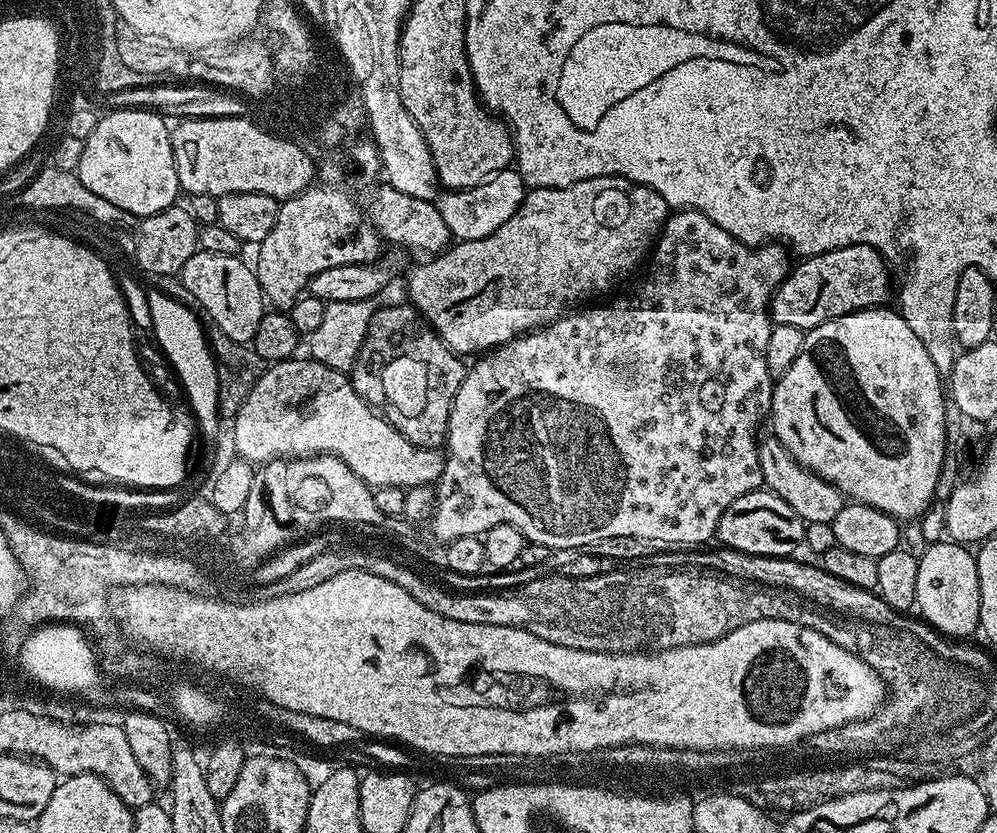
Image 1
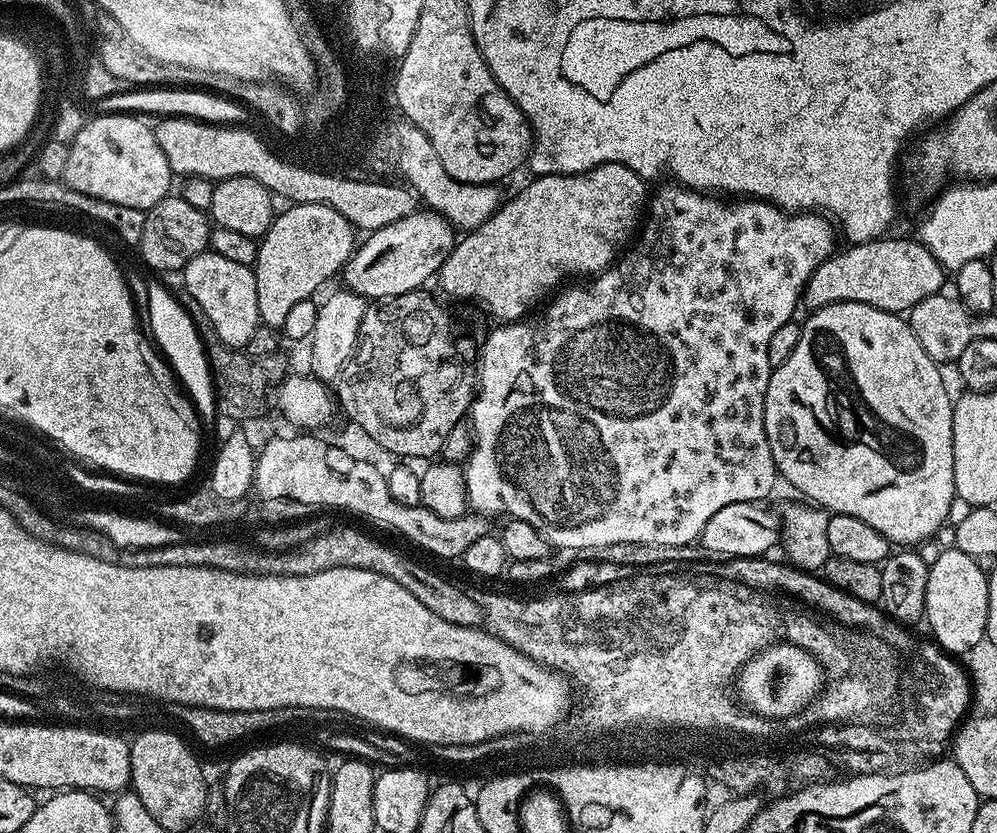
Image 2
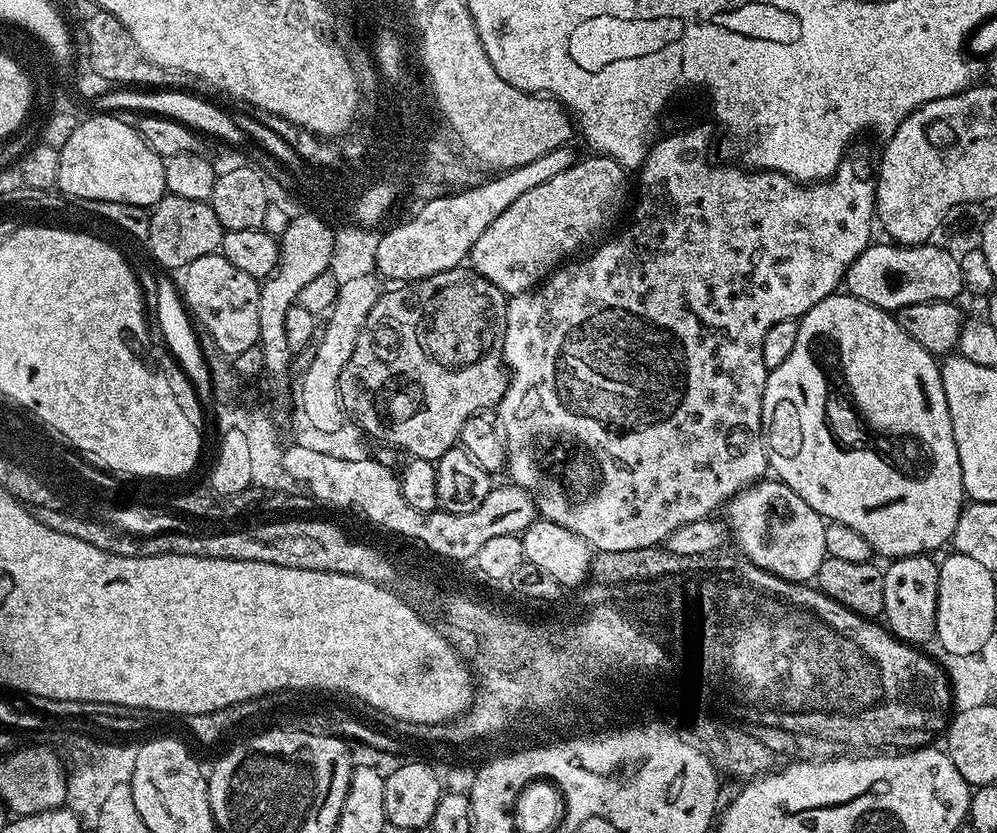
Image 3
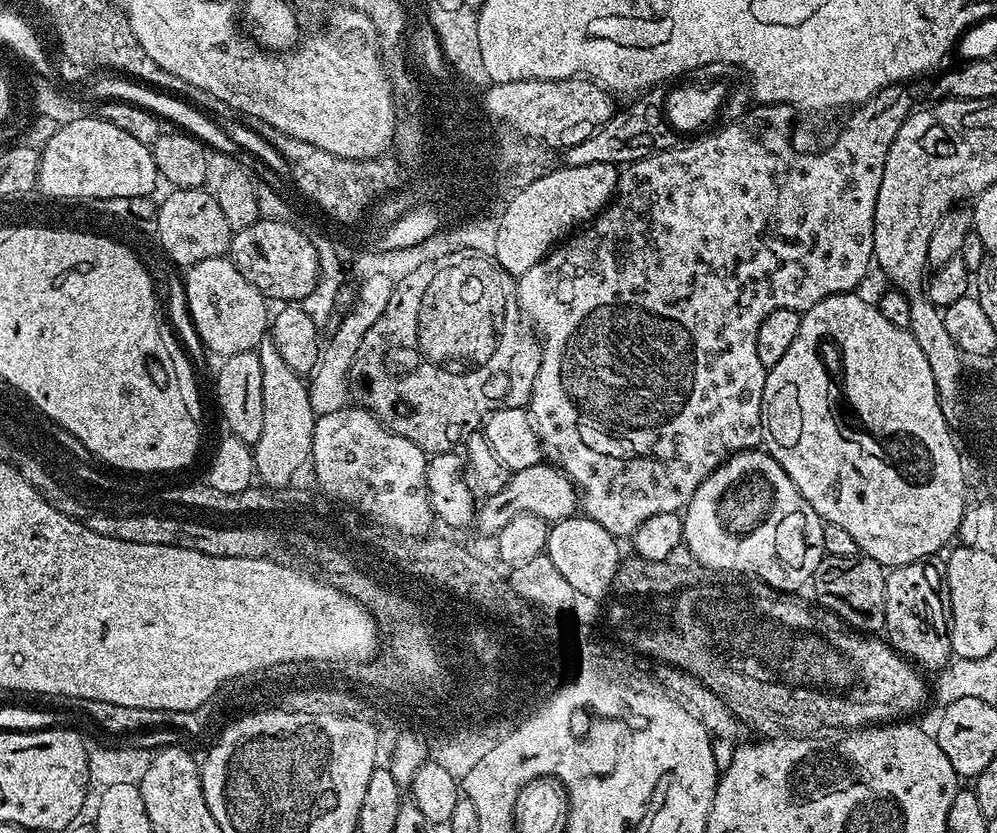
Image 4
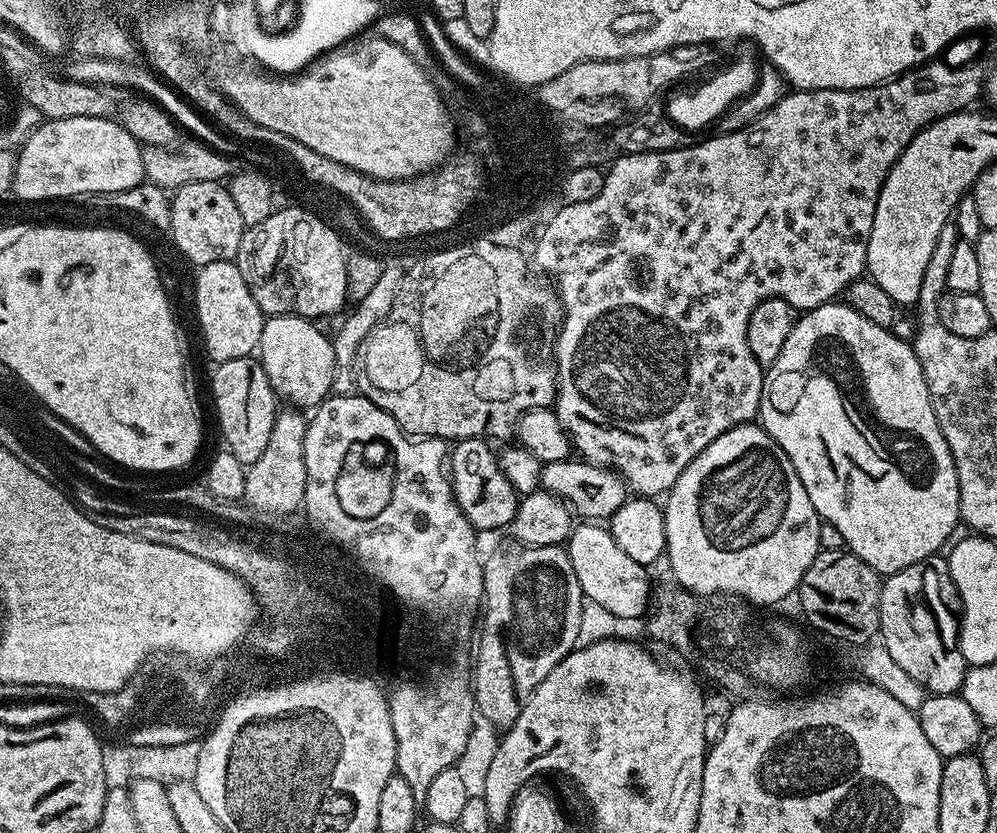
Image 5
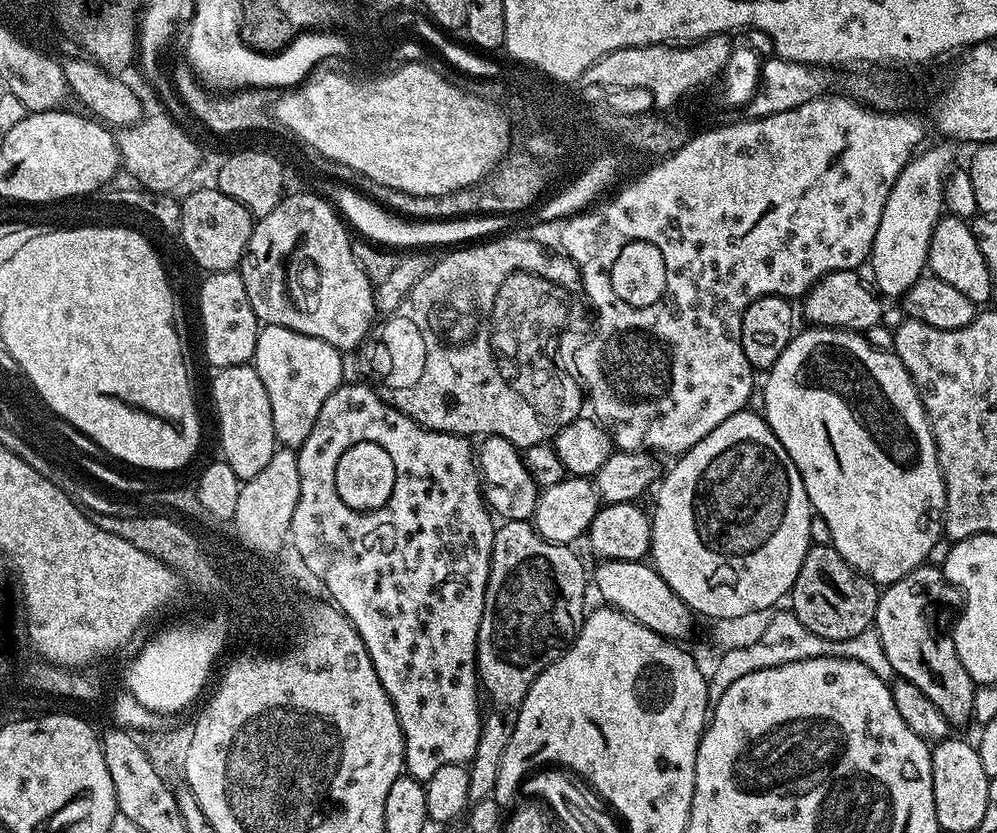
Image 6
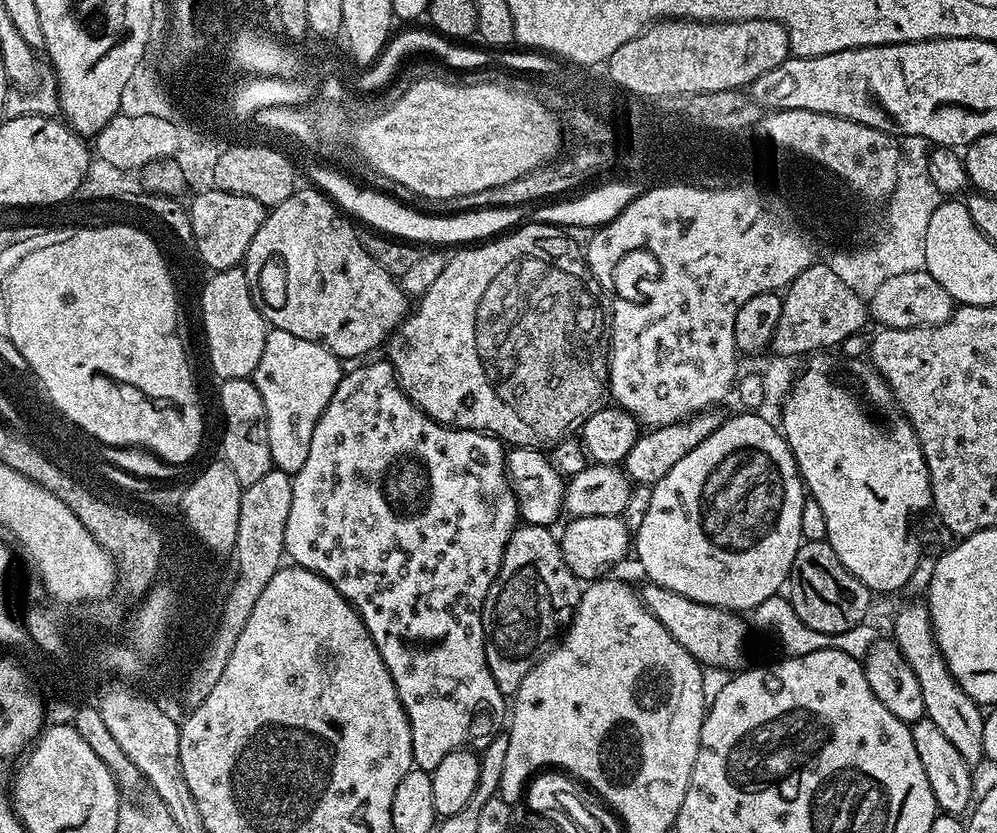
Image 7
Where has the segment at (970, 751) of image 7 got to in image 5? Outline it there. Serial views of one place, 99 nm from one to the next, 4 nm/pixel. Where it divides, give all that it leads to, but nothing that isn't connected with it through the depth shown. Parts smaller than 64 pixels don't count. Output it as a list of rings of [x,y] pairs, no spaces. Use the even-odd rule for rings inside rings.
[[[943,555],[928,556],[906,570],[898,570],[880,585],[880,630],[879,639],[894,662],[902,666],[914,681],[921,684],[928,694],[936,698],[952,698],[964,685],[964,676],[969,665],[964,663],[960,649],[960,622],[958,619],[958,597],[948,561]]]

